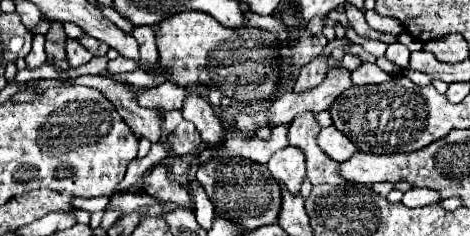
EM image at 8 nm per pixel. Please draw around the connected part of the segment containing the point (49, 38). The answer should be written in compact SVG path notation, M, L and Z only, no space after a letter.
M51 22L51 30L45 36L45 52L47 56L53 56L53 60L67 60L65 56L65 32L61 22Z

